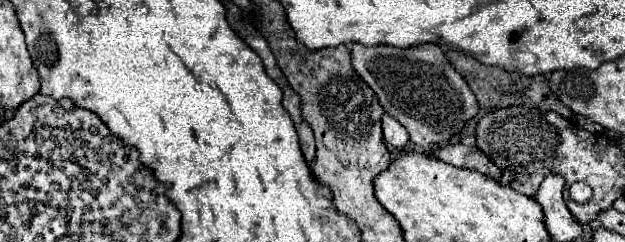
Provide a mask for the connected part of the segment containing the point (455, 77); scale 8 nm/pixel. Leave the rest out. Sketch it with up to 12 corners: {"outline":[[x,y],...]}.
{"outline":[[347,44],[383,110],[423,150],[479,112],[437,44]]}

